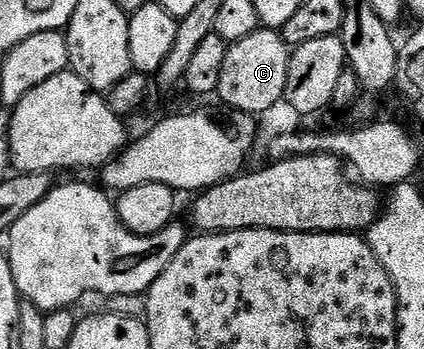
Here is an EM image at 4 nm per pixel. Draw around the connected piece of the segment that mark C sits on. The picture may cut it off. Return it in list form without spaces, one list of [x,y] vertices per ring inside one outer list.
[[[261,29],[250,33],[250,37],[242,37],[242,41],[229,46],[226,61],[222,61],[222,77],[216,86],[218,96],[236,111],[260,115],[284,99],[291,60],[292,51],[279,30]]]

